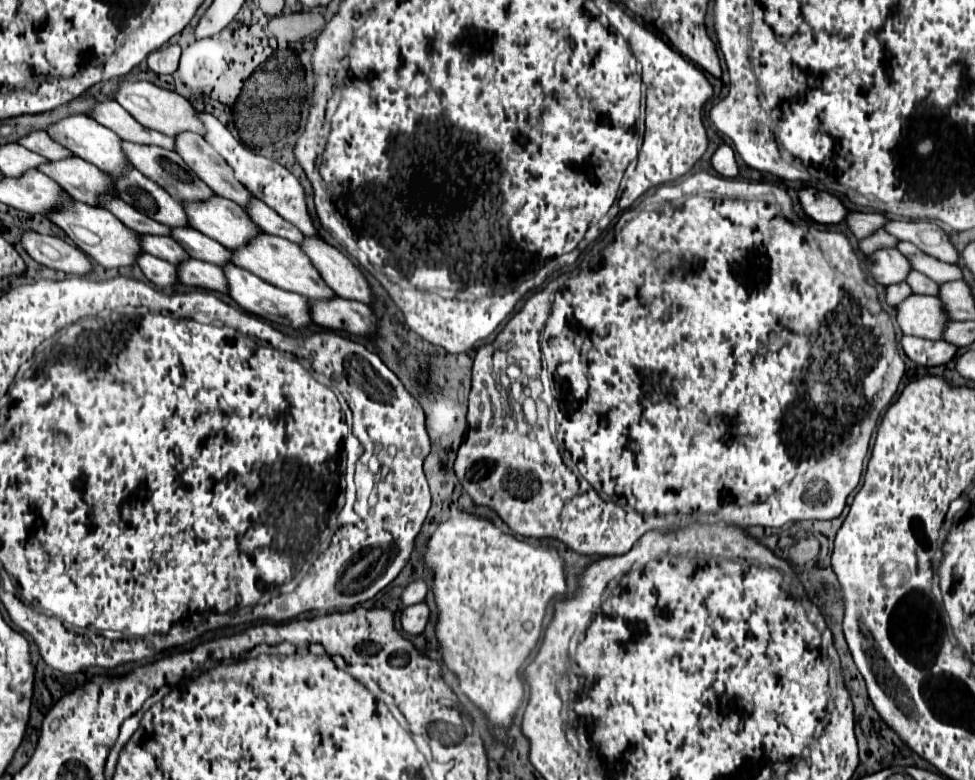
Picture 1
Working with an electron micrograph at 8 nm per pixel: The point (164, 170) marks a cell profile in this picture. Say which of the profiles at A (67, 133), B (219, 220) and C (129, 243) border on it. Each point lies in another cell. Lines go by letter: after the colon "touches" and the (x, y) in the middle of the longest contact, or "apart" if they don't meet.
A: touches (123, 152)
B: touches (197, 200)
C: apart

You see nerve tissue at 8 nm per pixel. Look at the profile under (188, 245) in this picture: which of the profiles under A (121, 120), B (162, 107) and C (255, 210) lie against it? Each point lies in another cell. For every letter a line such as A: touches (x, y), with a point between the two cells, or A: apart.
A: apart
B: apart
C: apart

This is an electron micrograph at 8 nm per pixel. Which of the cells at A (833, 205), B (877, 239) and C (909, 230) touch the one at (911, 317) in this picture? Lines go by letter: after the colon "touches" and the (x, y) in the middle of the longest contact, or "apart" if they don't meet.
A: apart
B: apart
C: apart

